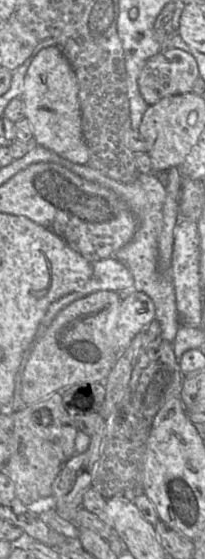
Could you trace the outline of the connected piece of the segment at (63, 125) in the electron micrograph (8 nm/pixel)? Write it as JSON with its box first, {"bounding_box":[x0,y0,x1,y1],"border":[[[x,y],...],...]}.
{"bounding_box":[16,45,90,164],"border":[[[56,45],[50,46],[47,48],[42,49],[33,59],[31,65],[28,68],[28,71],[25,75],[24,79],[24,91],[21,97],[16,97],[16,98],[21,98],[24,102],[24,115],[26,119],[29,120],[32,129],[33,129],[33,134],[34,134],[34,142],[32,144],[38,144],[41,145],[45,148],[48,148],[61,157],[76,163],[76,164],[86,164],[89,159],[90,159],[90,150],[88,148],[88,145],[85,141],[84,135],[83,135],[83,130],[82,130],[82,114],[81,114],[81,108],[80,108],[80,102],[79,102],[79,82],[77,79],[77,76],[75,74],[75,71],[73,70],[70,62],[68,59],[64,56],[60,48]]]}

